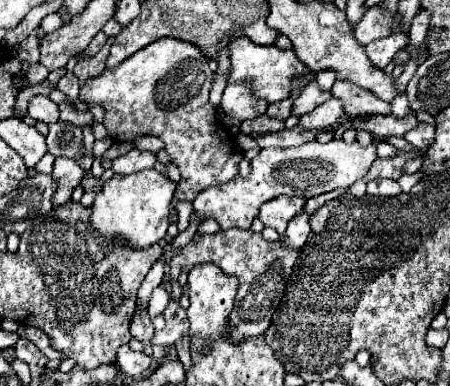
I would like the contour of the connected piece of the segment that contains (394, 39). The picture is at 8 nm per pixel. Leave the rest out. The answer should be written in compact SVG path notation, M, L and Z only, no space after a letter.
M396 33L396 35L390 35L390 37L384 37L384 39L378 39L378 41L372 41L366 45L366 55L372 59L374 65L378 67L386 67L392 57L410 43L410 35L406 33Z

